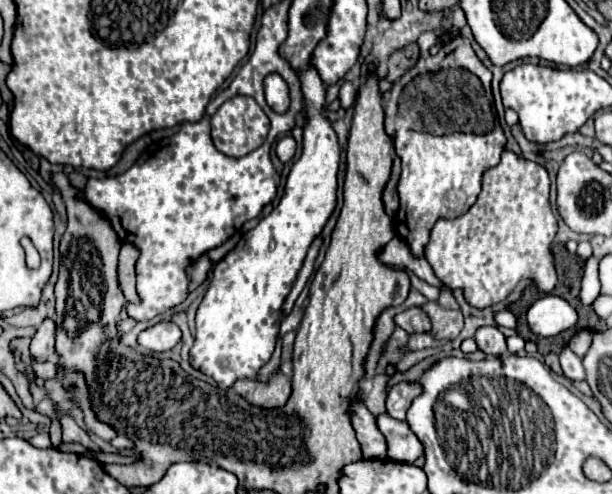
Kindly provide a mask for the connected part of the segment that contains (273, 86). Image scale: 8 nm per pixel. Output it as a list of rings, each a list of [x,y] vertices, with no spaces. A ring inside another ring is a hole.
[[[268,81],[264,85],[266,101],[276,113],[286,113],[290,107],[290,91],[284,81]]]

